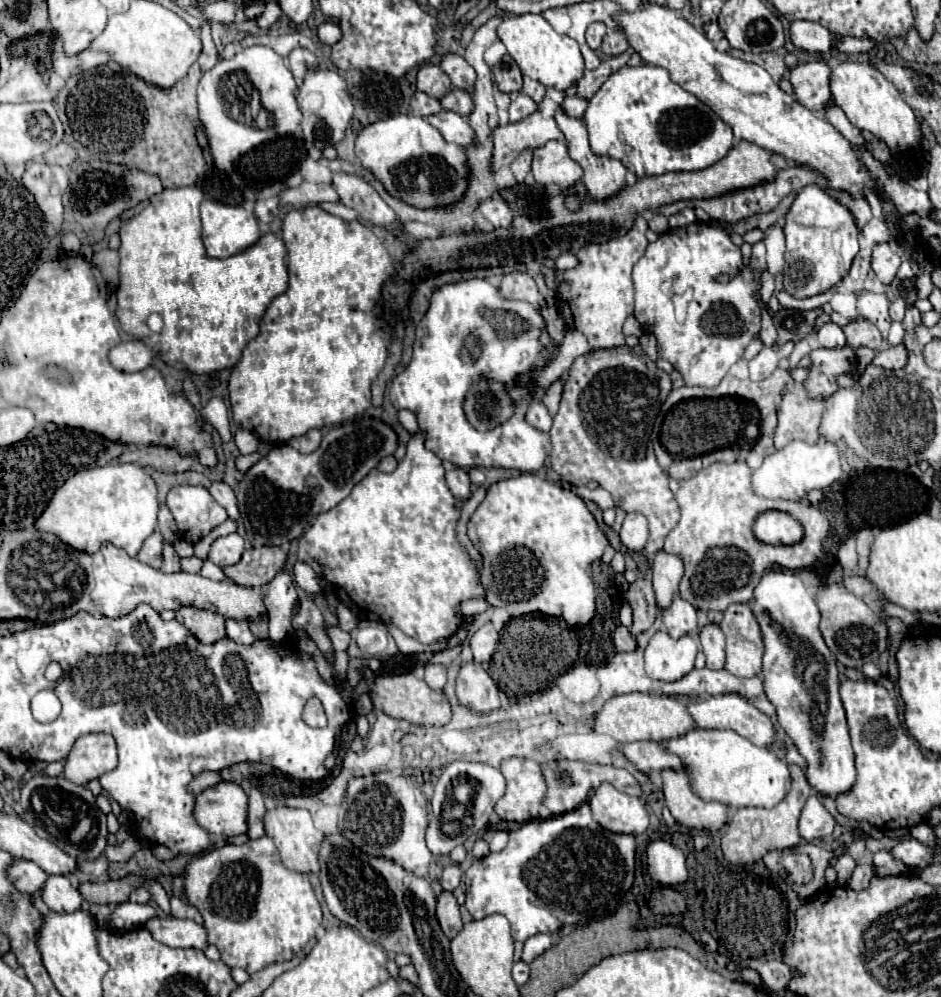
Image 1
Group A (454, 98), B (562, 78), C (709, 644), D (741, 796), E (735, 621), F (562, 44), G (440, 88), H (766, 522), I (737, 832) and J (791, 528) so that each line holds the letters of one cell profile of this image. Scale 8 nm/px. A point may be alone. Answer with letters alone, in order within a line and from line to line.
A
B F
C
D
E
G
H J
I

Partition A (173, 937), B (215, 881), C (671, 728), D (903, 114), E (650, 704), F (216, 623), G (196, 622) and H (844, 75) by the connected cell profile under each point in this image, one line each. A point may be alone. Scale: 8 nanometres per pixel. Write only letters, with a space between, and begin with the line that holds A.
A
B
C E
D H
F G

